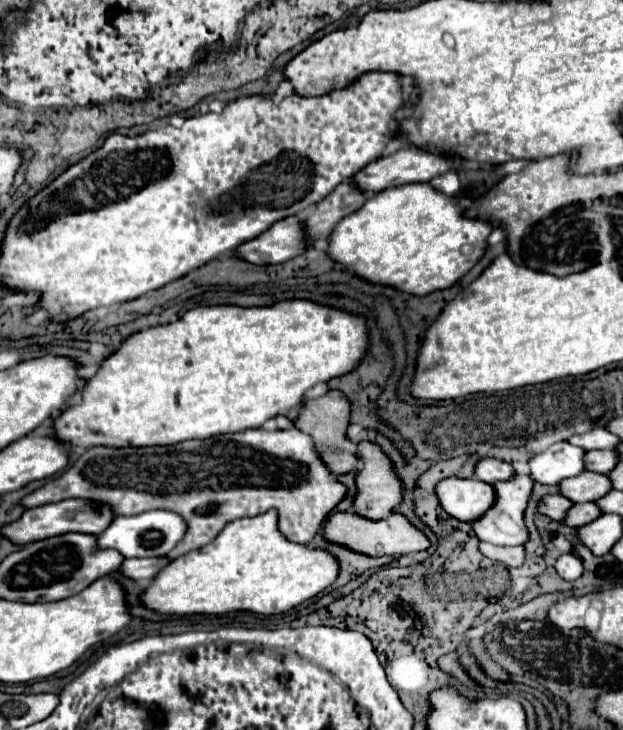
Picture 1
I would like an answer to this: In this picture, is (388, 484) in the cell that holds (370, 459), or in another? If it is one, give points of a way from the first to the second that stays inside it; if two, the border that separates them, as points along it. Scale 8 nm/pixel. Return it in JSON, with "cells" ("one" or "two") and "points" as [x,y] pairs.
{"cells":"one","points":[[381,472]]}

